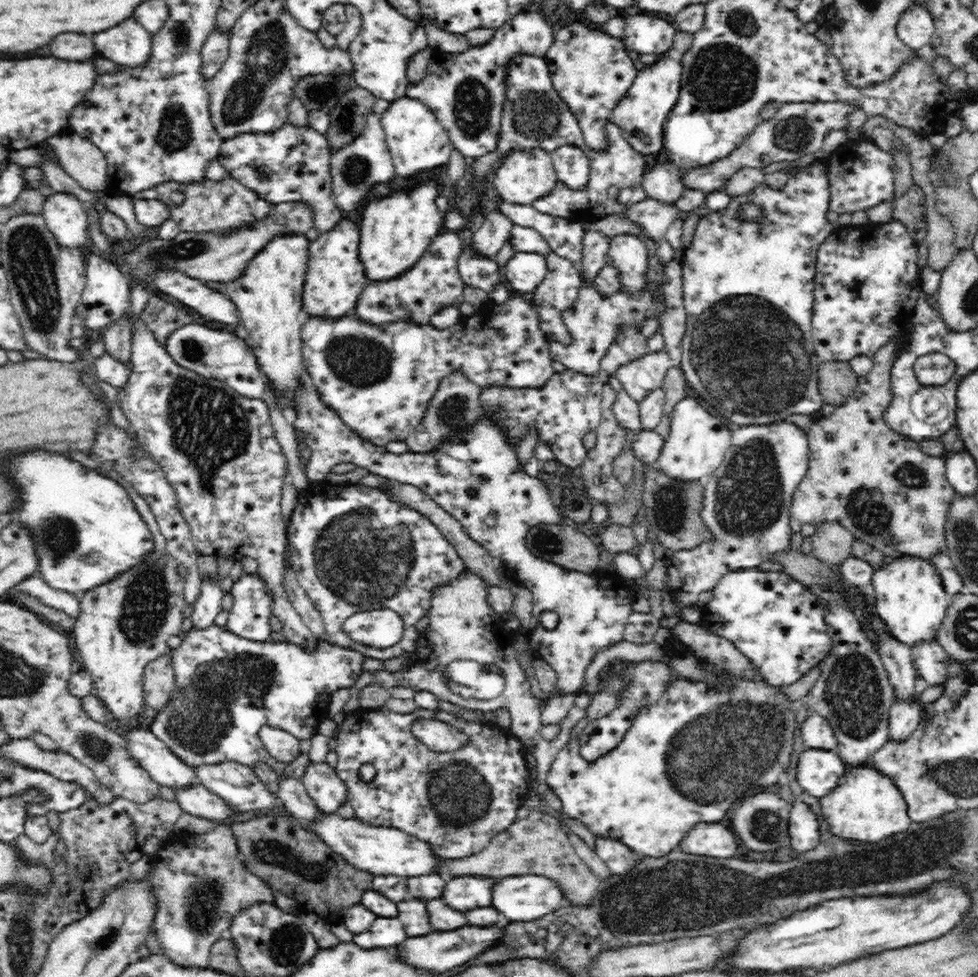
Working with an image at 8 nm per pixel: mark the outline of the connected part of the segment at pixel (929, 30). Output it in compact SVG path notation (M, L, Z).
M916 3L905 9L896 26L898 38L914 50L929 44L935 30L934 18L930 12Z

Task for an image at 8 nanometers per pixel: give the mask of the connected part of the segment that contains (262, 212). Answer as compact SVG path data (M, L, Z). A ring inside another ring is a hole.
M227 175L220 181L202 180L194 184L178 184L174 181L166 181L154 188L137 192L135 199L154 200L158 199L168 205L171 218L178 223L182 232L218 232L225 234L245 226L246 223L257 222L269 214L272 204L262 200L253 189L246 188L233 177ZM174 192L181 192L184 198L180 204L172 200Z

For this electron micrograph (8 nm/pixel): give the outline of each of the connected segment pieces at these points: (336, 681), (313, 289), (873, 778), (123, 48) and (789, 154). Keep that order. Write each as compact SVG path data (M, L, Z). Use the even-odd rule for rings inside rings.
M212 625L210 628L190 630L181 644L171 650L174 671L175 671L175 690L171 693L171 697L168 699L168 702L165 704L163 709L155 713L150 713L149 717L146 719L146 724L149 731L156 737L158 740L161 740L169 749L170 752L184 761L184 764L187 764L195 770L201 768L204 764L220 764L222 761L234 761L238 764L245 764L246 767L254 769L256 764L265 764L266 767L270 768L270 771L276 772L279 774L279 777L294 778L294 780L302 781L303 773L306 773L306 770L312 764L312 759L309 755L310 746L312 746L312 738L318 734L318 724L322 722L322 718L325 715L327 706L330 704L332 694L336 690L350 689L360 675L364 672L364 662L366 662L366 657L360 653L358 650L354 650L350 647L338 646L338 644L330 643L327 639L317 640L313 644L313 647L306 649L302 645L298 645L292 641L255 641L248 640L234 634L229 629L225 627ZM262 726L270 726L272 728L278 728L292 734L293 738L296 738L299 742L299 755L294 762L280 762L276 760L273 755L266 750L260 735L260 728Z
M344 217L331 231L319 233L309 244L309 259L303 287L303 310L320 319L341 319L355 311L358 298L368 282L358 256L360 240L356 218Z
M870 762L862 765L862 768L850 768L850 772L846 772L841 778L838 787L824 799L820 799L820 803L822 814L832 832L856 842L886 840L894 834L905 832L912 823L902 791Z
M126 20L120 26L94 34L99 56L126 68L140 68L152 56L152 35L136 20Z
M820 102L782 104L774 118L760 122L754 132L728 156L706 166L689 169L683 174L682 182L686 188L698 189L708 194L722 190L725 182L740 168L752 167L760 170L774 162L798 160L800 156L818 152L826 140L825 136L832 130L846 131L849 128L848 116L858 108L858 104L849 103L845 106L828 106Z

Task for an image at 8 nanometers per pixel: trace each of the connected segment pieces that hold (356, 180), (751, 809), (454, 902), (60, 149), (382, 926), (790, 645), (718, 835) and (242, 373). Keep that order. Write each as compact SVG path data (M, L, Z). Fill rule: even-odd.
M378 99L372 107L371 113L366 118L366 124L350 144L344 148L331 152L330 174L334 185L334 202L338 203L339 210L356 210L360 198L368 192L368 188L376 182L388 182L394 178L392 157L386 144L385 132L381 125L382 113L389 107L390 102Z
M762 792L756 796L744 798L744 802L738 806L732 824L734 824L734 832L738 834L738 838L750 848L750 850L760 850L760 852L768 852L768 850L780 850L784 846L791 848L791 837L789 834L789 813L792 804L785 802L776 794Z
M458 876L452 878L446 884L446 892L444 892L444 900L446 904L450 904L454 910L472 910L472 908L486 908L492 906L490 900L494 896L494 878L486 878L486 876Z
M66 128L46 139L46 143L50 143L50 147L56 151L56 157L60 159L63 170L83 188L86 188L86 190L107 189L108 163L104 153L93 142L82 137L73 129Z
M378 918L368 930L353 936L353 941L362 948L400 946L404 940L406 940L406 932L398 918Z
M742 568L741 571L731 571L722 576L711 592L712 599L703 608L699 624L732 641L771 685L778 687L798 682L830 654L833 644L825 625L825 605L817 600L817 596L814 596L808 587L790 575Z
M706 823L693 826L686 840L682 840L680 848L692 855L730 858L732 854L736 854L738 844L736 836L724 824Z
M188 324L171 334L170 339L166 340L165 350L179 366L207 379L224 381L239 395L255 399L266 395L267 381L260 371L253 348L248 341L228 330Z

